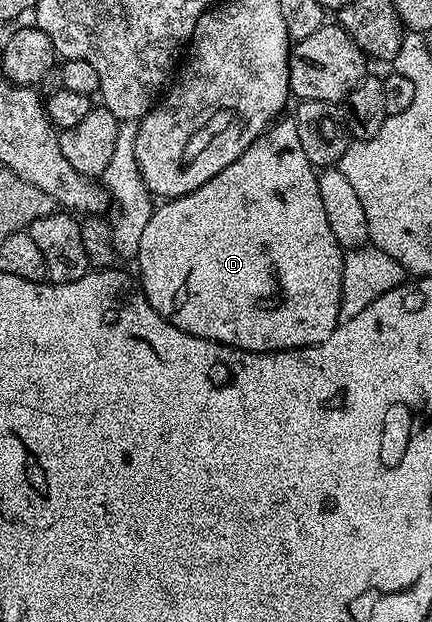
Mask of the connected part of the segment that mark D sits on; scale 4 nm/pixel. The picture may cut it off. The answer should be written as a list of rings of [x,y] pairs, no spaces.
[[[293,117],[285,118],[267,126],[263,134],[235,162],[228,164],[224,172],[212,176],[208,184],[196,188],[191,194],[155,205],[140,239],[136,259],[139,274],[137,277],[140,279],[142,293],[146,295],[148,304],[156,308],[156,312],[164,321],[197,338],[232,346],[235,350],[250,350],[253,354],[269,354],[276,350],[303,350],[305,346],[315,346],[328,340],[328,336],[332,336],[340,321],[344,251],[336,236],[332,236],[332,228],[328,224],[328,212],[324,212],[324,200],[320,200],[318,174],[308,160],[308,156],[304,156],[304,148],[300,145],[298,123]]]

